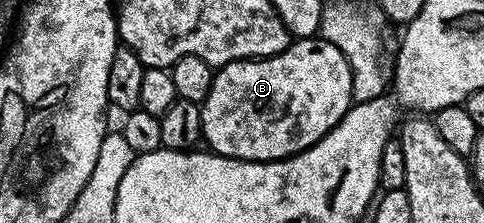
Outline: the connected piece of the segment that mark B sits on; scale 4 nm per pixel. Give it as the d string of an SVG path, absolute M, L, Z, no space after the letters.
M315 37L312 39L294 39L288 49L279 55L269 55L267 59L244 59L237 63L226 63L214 72L212 89L206 100L200 105L202 108L202 138L205 146L215 155L227 155L229 159L252 159L256 163L269 163L271 159L288 159L291 155L298 155L308 149L316 141L330 132L334 126L345 117L352 106L354 90L352 89L352 73L350 63L327 39Z

